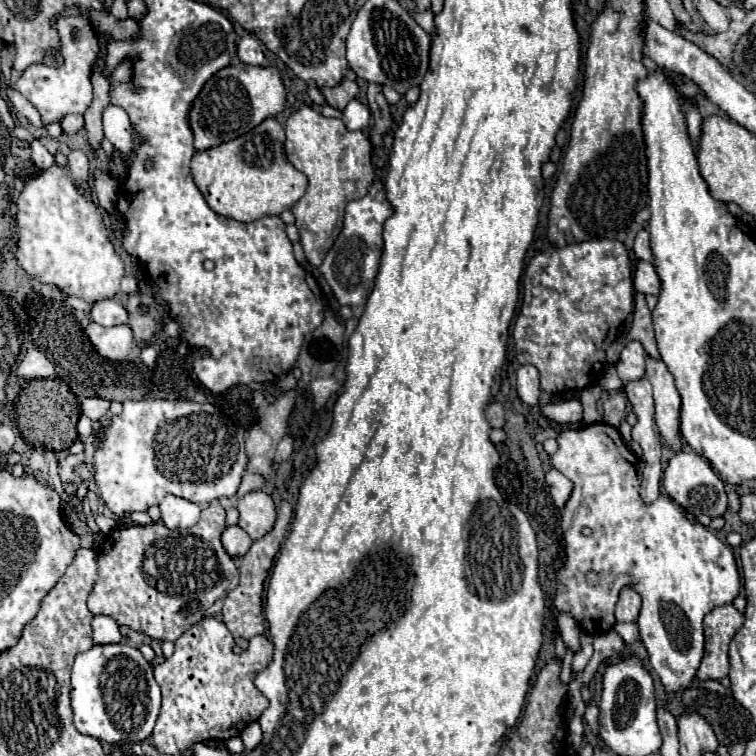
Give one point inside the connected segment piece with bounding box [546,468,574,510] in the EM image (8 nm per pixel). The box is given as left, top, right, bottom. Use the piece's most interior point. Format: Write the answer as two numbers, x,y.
560,487

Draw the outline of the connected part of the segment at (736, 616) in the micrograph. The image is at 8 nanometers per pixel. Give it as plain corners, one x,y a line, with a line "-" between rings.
718,606
704,618
704,636
706,636
706,650
702,664
698,668
696,678
704,680
722,680
728,676
730,662
728,662
728,644
732,636
742,628
744,616
732,606

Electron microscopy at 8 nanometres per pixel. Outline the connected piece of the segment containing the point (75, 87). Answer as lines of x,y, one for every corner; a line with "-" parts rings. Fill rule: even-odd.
70,16
70,18
58,18
56,30
60,34
60,46
62,46
62,66
50,68
42,62
28,66
22,76
14,82
14,88
40,112
42,122
60,122
66,114
84,114
88,110
88,104
92,104
93,88
90,82
92,66
100,56
100,42
94,26
84,16
-
72,28
78,30
78,34
72,34

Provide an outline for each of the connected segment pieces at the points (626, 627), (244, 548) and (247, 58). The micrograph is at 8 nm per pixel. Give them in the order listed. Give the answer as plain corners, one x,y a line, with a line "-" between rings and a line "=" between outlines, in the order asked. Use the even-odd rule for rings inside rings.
616,622
616,624
614,624
614,630
622,636
624,642
634,642
634,640
638,640
638,636
640,636
636,624
620,624
620,622
=
228,526
222,532
222,544
224,544
224,550
232,558
236,558
236,556
244,556
250,550
252,538
240,526
=
246,34
240,42
238,42
238,58
242,64
250,64
250,66
264,66
266,58
262,52
262,42
252,36

